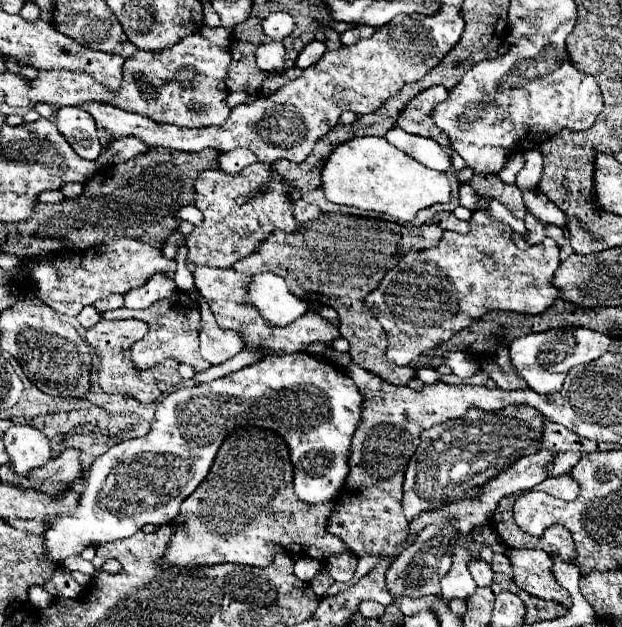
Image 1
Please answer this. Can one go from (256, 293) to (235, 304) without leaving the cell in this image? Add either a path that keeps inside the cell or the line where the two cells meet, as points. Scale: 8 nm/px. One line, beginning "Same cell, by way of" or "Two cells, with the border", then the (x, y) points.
Two cells, with the border (250, 276), (250, 283), (246, 286), (246, 300), (259, 312), (259, 315), (261, 315), (262, 320), (266, 321), (266, 324), (278, 327)

